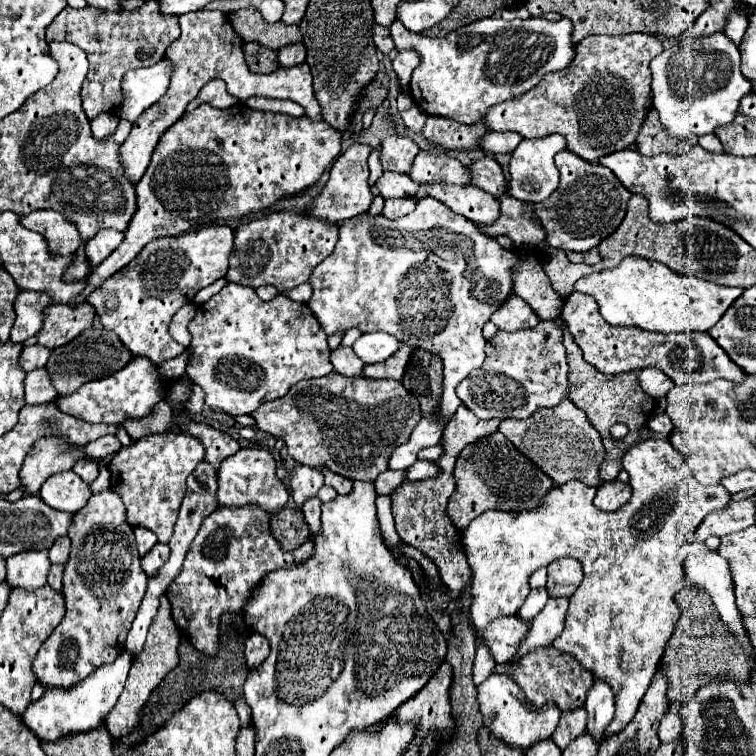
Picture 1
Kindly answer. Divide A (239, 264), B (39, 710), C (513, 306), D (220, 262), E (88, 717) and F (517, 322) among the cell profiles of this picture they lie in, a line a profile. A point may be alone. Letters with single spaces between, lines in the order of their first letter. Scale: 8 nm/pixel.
A
B E
C F
D

